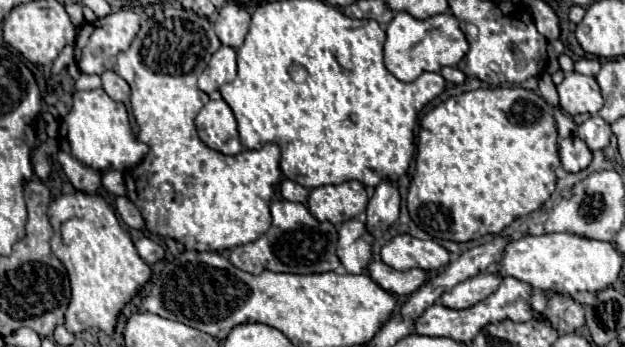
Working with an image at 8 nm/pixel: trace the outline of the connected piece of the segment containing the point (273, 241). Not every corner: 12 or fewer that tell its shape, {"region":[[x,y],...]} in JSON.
{"region":[[270,204],[272,226],[230,252],[244,272],[336,270],[336,228],[304,204]]}

